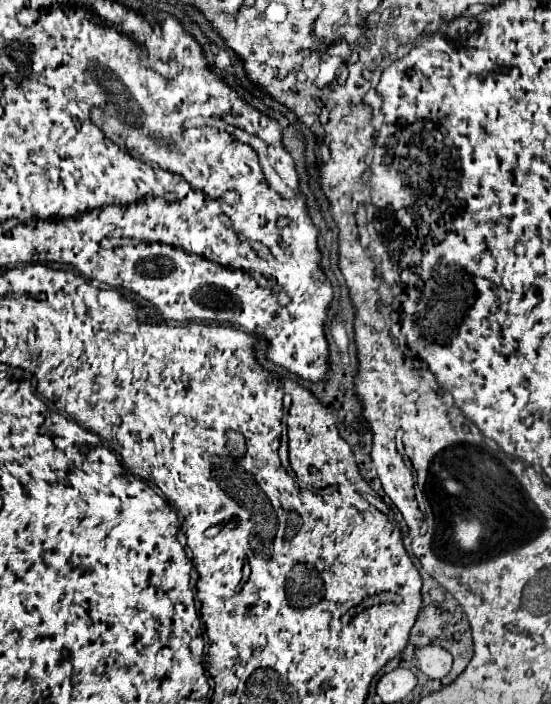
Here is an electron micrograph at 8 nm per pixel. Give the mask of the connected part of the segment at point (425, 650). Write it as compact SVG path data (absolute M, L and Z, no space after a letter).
M436 644L416 648L414 660L416 660L418 670L424 674L430 674L430 678L446 676L452 666L452 654Z

